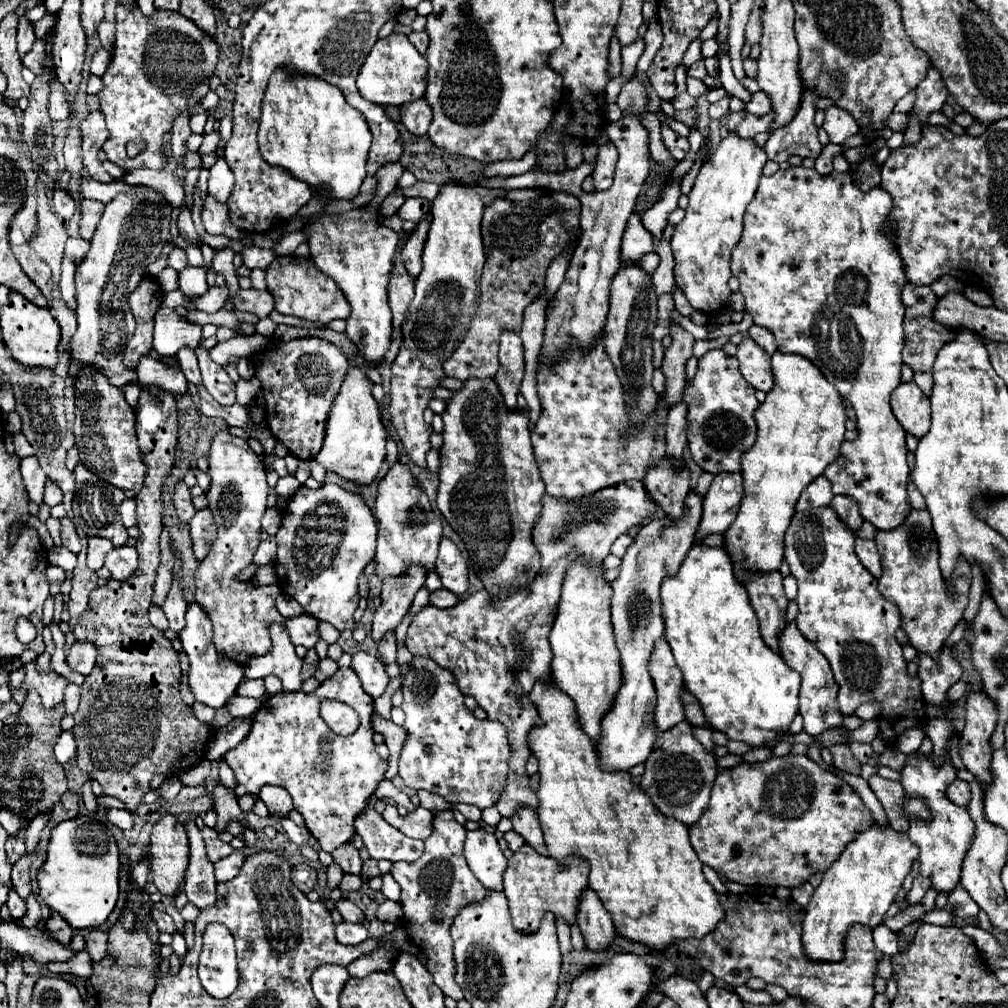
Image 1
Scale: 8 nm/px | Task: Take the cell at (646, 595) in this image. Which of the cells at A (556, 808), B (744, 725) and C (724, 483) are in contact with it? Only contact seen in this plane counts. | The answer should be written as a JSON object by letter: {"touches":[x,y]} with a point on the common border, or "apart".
{"A":{"touches":[606,769]},"B":{"touches":[660,589]},"C":{"touches":[700,520]}}

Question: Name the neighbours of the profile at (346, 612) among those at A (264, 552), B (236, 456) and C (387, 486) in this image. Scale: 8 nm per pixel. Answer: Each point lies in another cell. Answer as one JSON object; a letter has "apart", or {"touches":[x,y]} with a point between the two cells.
{"A":{"touches":[276,550]},"B":{"touches":[312,617]},"C":{"touches":[376,536]}}

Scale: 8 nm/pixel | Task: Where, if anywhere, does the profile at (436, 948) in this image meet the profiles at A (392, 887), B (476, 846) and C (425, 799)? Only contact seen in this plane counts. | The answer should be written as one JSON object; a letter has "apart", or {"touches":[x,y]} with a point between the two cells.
{"A":{"touches":[397,884]},"B":{"touches":[469,866]},"C":{"touches":[441,811]}}

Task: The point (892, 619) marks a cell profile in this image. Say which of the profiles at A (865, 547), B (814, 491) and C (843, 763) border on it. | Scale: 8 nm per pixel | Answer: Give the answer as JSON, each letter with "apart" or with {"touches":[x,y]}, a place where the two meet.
{"A":{"touches":[861,561]},"B":{"touches":[811,508]},"C":"apart"}

